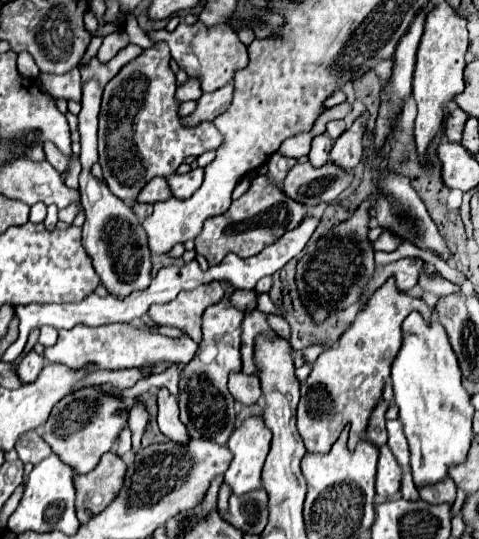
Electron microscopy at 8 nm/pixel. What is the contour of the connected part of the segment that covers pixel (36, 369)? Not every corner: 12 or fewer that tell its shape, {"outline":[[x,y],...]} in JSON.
{"outline":[[36,352],[26,354],[16,368],[22,384],[34,382],[45,359]]}

